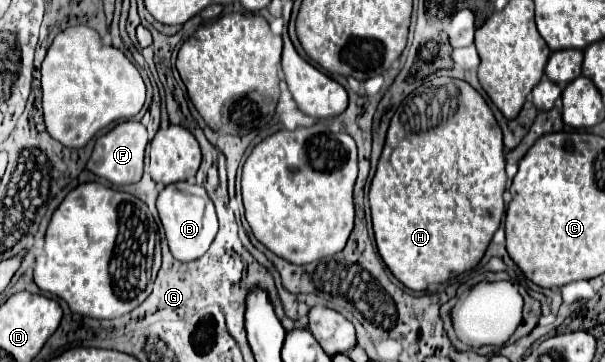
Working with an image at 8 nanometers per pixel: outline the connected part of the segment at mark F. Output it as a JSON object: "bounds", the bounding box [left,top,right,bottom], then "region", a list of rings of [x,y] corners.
{"bounds":[87,121,149,185],"region":[[[135,121],[119,123],[115,129],[111,129],[109,133],[97,139],[95,149],[87,161],[87,169],[93,171],[97,177],[107,179],[113,185],[137,183],[143,175],[143,153],[145,153],[147,141],[149,141],[147,131],[141,123],[135,123]]]}

